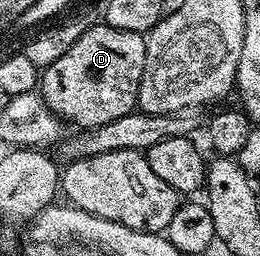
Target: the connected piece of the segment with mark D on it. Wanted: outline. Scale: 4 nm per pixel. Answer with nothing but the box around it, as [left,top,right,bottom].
[40,24,146,129]

